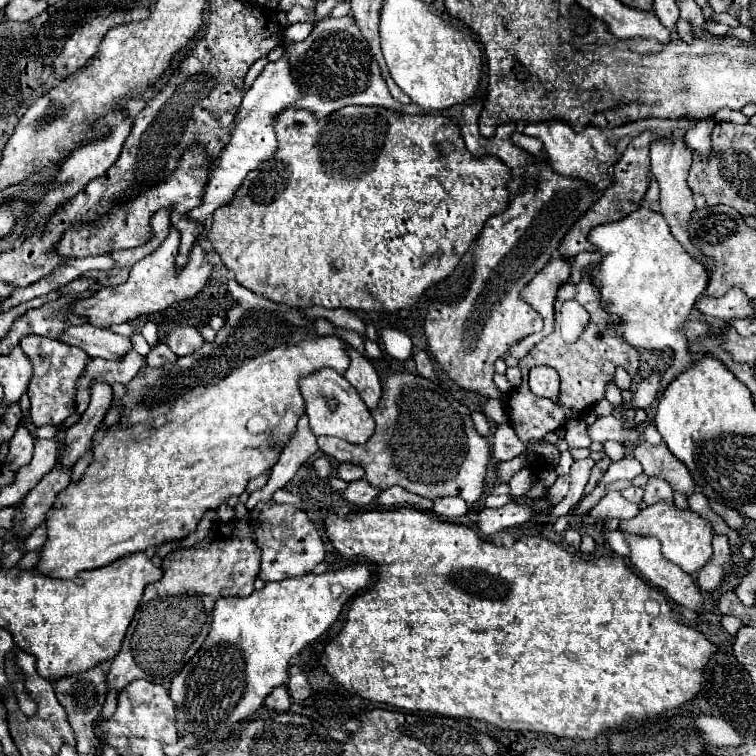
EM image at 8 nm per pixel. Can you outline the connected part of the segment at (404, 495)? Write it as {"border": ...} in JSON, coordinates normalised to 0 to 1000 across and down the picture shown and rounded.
{"border":[[[526,643],[505,648],[497,661],[508,672],[519,672],[519,669],[550,669],[553,675],[561,675],[561,677],[571,675],[571,661],[563,661],[558,656],[550,656],[550,653],[542,653],[534,646],[526,646]]]}

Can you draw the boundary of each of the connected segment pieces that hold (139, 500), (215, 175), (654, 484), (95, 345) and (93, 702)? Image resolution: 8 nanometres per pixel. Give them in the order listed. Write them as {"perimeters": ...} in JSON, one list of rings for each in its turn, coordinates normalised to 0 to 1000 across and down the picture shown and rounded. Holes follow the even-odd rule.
{"perimeters":[[[[320,381],[320,386],[315,386],[315,392],[310,392],[310,394],[315,397],[315,405],[310,405],[299,415],[299,431],[286,442],[283,455],[272,452],[257,468],[235,474],[235,479],[228,481],[228,484],[217,484],[217,487],[198,487],[196,484],[177,503],[172,503],[167,508],[167,521],[161,526],[164,545],[161,545],[159,558],[151,561],[148,566],[143,566],[140,571],[135,571],[135,566],[127,571],[124,585],[122,585],[124,611],[116,616],[114,627],[108,630],[108,635],[103,640],[93,640],[87,646],[87,651],[79,651],[74,656],[74,675],[66,675],[61,680],[61,688],[63,688],[63,714],[56,722],[53,743],[48,749],[53,759],[66,762],[66,765],[98,765],[108,754],[140,749],[140,746],[161,738],[164,733],[188,730],[196,722],[225,717],[230,712],[235,712],[235,714],[246,712],[251,704],[259,701],[259,693],[270,683],[272,675],[288,672],[304,656],[317,656],[325,648],[325,640],[328,640],[331,632],[360,622],[360,616],[365,614],[365,608],[370,603],[368,593],[373,593],[384,582],[384,577],[392,569],[394,553],[402,548],[402,529],[399,529],[399,521],[394,516],[394,500],[397,497],[407,497],[407,495],[413,495],[413,492],[418,492],[418,489],[423,489],[429,484],[442,487],[447,495],[455,495],[455,489],[460,487],[463,476],[460,476],[460,468],[455,463],[455,452],[447,444],[418,447],[413,429],[410,429],[410,434],[402,434],[402,423],[394,415],[394,410],[389,410],[384,405],[370,405],[365,399],[357,399],[357,397],[331,386],[325,381]],[[354,577],[362,577],[362,590],[354,590]]],[[[373,74],[368,82],[354,82],[349,87],[347,98],[339,103],[339,108],[333,111],[333,116],[325,122],[325,127],[320,132],[320,140],[310,156],[310,169],[304,172],[304,185],[294,196],[283,220],[278,222],[265,272],[259,272],[249,280],[249,288],[254,294],[262,294],[270,299],[275,286],[283,278],[307,267],[307,262],[310,262],[312,251],[317,249],[317,243],[323,241],[325,230],[344,222],[349,214],[354,214],[365,204],[368,188],[365,188],[365,177],[360,169],[360,159],[368,148],[389,140],[389,132],[394,132],[394,127],[399,127],[399,122],[394,122],[394,114],[389,111],[378,77]]],[[[860,630],[854,646],[852,646],[852,664],[854,667],[865,667],[870,661],[886,661],[889,667],[889,643],[868,630]]],[[[122,429],[90,431],[77,450],[108,460],[122,474],[140,474],[140,476],[153,476],[156,471],[164,471],[167,463],[175,460],[167,444],[124,434]]],[[[127,878],[124,884],[114,886],[114,889],[103,889],[103,892],[93,892],[87,897],[79,897],[74,902],[74,921],[77,921],[77,929],[85,934],[87,939],[87,947],[90,947],[90,958],[95,960],[98,966],[98,974],[101,974],[101,992],[106,997],[111,995],[132,995],[132,984],[124,974],[124,963],[122,963],[122,955],[132,947],[135,942],[135,931],[140,926],[140,915],[143,915],[143,905],[140,905],[140,884],[138,878]]]]}

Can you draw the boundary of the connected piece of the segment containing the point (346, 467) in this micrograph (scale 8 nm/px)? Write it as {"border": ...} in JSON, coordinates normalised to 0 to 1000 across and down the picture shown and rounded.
{"border":[[[450,614],[450,616],[444,619],[444,630],[452,632],[455,638],[466,638],[466,635],[479,632],[481,624],[479,624],[476,616],[468,616],[468,614]]]}

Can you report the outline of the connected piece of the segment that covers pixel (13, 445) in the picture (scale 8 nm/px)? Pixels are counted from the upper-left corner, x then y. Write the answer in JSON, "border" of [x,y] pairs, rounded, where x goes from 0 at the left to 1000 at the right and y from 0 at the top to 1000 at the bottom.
{"border":[[[26,561],[19,579],[13,582],[13,593],[11,593],[11,603],[8,603],[11,614],[8,616],[21,624],[24,619],[29,619],[32,614],[40,611],[42,595],[45,595],[45,579],[40,577],[37,566],[32,561]]]}

